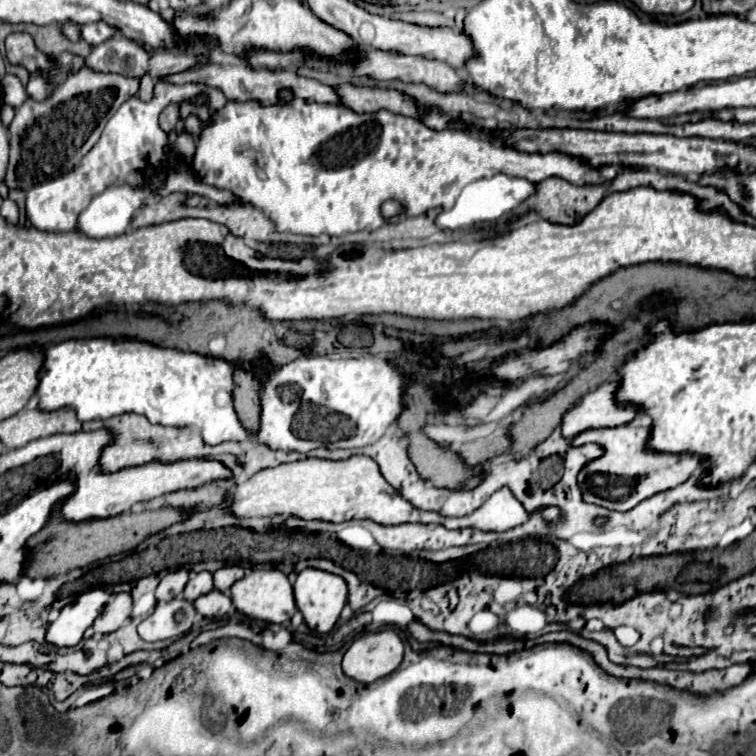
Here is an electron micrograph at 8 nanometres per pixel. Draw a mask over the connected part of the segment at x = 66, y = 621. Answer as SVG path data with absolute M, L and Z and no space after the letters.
M90 589L84 591L74 603L68 603L58 619L50 623L46 631L46 641L56 647L74 647L80 643L84 631L94 623L108 603L108 591Z

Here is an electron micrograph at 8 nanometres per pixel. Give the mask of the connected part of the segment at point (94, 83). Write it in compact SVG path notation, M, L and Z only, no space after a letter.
M84 65L80 71L72 73L64 83L60 83L46 101L26 99L24 105L16 109L14 121L10 125L10 163L6 171L6 185L10 189L20 187L28 191L32 189L32 185L68 173L100 139L100 133L108 117L112 117L112 113L116 113L116 109L132 95L138 95L138 89L140 89L138 77L116 77L116 73L92 73L92 69Z

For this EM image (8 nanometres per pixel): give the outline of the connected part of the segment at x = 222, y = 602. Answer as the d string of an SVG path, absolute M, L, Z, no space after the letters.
M212 591L212 593L206 593L204 597L198 597L194 601L194 607L200 615L204 617L224 617L230 609L232 601L226 593L220 593L220 591Z

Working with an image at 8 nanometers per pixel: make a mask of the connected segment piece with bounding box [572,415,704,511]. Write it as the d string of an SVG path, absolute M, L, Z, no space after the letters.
M640 415L634 421L620 427L606 427L606 429L588 429L572 439L572 445L582 443L598 443L604 447L604 455L590 465L586 465L580 475L578 483L584 491L584 501L606 507L610 511L628 511L634 509L640 501L662 493L664 489L674 489L676 485L682 485L692 477L696 469L702 465L702 457L692 453L658 453L648 449L648 441L652 435L652 425L640 425L643 417L648 424L651 419L646 415Z

